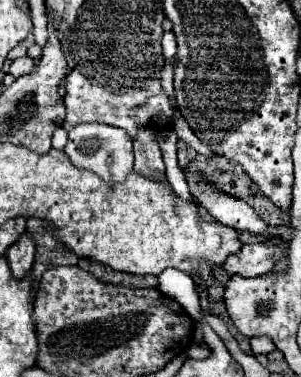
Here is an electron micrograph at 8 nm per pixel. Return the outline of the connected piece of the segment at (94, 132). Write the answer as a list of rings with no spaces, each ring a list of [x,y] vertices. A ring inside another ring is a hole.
[[[82,123],[82,125],[76,125],[70,131],[64,153],[68,155],[72,165],[76,165],[78,169],[94,171],[108,185],[122,183],[128,177],[128,173],[132,171],[132,163],[134,163],[130,137],[126,137],[126,133],[122,133],[122,129],[114,129],[114,127],[106,125],[106,123]]]

